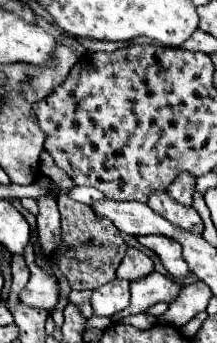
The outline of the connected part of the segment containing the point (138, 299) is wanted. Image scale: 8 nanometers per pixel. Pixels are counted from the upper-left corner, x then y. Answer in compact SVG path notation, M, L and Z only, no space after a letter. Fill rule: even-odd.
M150 272L140 280L132 280L130 292L132 292L130 306L124 312L114 314L113 322L127 317L128 314L142 314L156 302L172 302L180 292L180 284L176 284L172 278L166 278L158 272Z

